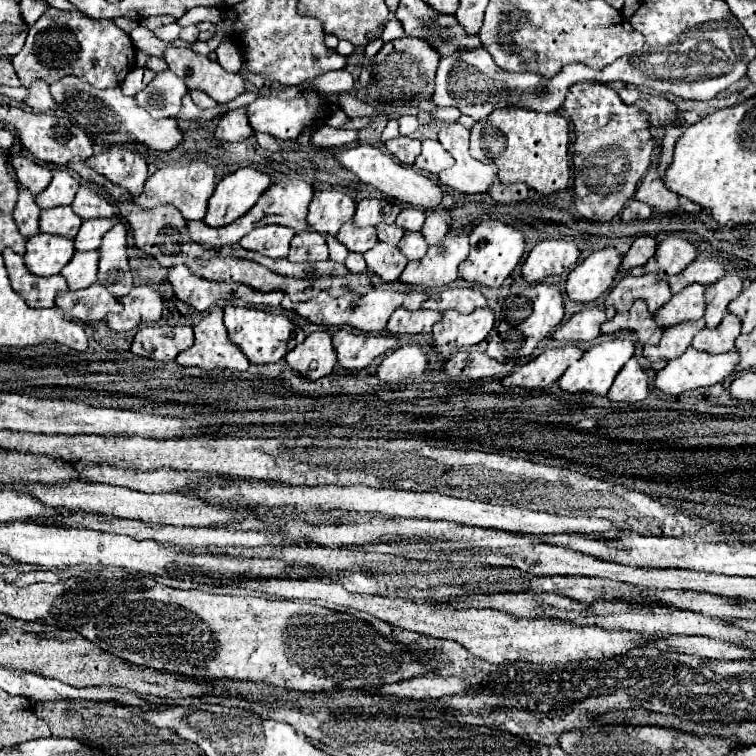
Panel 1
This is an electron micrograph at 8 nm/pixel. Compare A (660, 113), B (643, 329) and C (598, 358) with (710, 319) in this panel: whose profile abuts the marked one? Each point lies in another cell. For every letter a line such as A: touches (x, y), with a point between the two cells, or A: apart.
A: apart
B: apart
C: apart

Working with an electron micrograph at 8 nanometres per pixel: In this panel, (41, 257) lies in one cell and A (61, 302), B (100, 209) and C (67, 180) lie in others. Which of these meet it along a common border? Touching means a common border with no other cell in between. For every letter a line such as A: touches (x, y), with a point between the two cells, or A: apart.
A: apart
B: apart
C: apart

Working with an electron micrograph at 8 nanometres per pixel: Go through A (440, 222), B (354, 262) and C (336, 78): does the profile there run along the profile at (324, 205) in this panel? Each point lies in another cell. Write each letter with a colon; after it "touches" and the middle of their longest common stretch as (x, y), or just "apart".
A: apart
B: apart
C: apart

